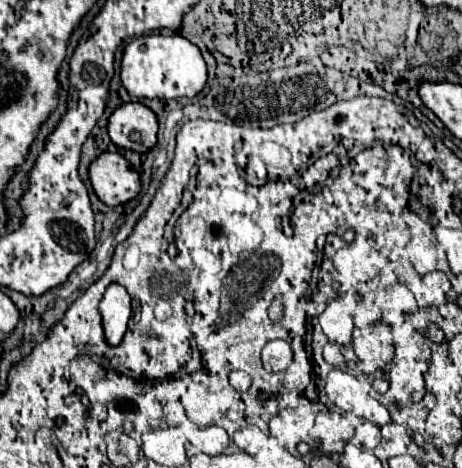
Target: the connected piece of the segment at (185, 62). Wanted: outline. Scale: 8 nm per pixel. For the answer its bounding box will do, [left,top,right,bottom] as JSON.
[121,35,207,99]

